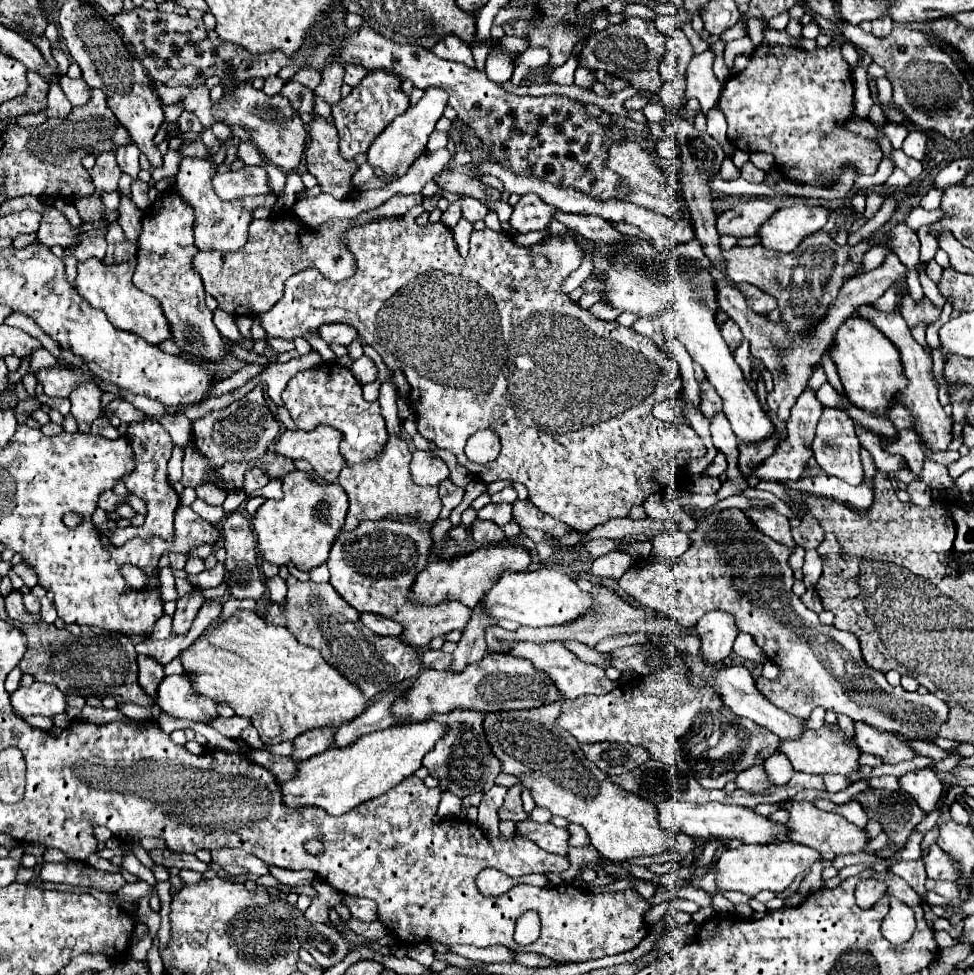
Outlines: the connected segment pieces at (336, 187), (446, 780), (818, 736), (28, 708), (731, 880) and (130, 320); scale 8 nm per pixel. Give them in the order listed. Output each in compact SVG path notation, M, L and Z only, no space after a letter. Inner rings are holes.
M312 117L308 123L308 135L310 139L304 151L308 171L316 177L324 193L346 199L354 191L350 177L358 165L340 157L336 127L324 117Z
M454 709L446 715L438 715L432 719L450 727L450 731L436 743L436 747L422 761L430 775L438 779L440 789L450 791L458 797L488 791L494 785L494 777L502 773L502 763L498 763L498 757L494 757L494 753L490 751L490 743L486 743L482 713L470 709Z
M822 725L816 731L806 731L796 741L782 741L778 751L788 755L790 763L796 771L814 773L814 775L840 773L840 775L846 775L846 777L850 773L858 773L860 755L862 755L862 751L858 751L858 747L854 747L854 737L846 739L846 733L840 727L830 727L830 725Z
M32 683L30 687L18 687L12 695L12 707L16 715L28 717L28 715L48 715L54 717L66 709L66 697L64 693L48 683Z
M778 843L778 845L740 845L738 849L726 849L716 861L716 887L720 891L740 891L750 897L768 889L774 893L784 891L796 875L810 867L820 853L798 845L798 843Z
M88 259L86 263L78 263L76 267L78 269L76 289L92 307L102 309L116 329L136 333L144 337L150 345L158 345L170 337L168 321L162 313L160 303L132 285L134 267L136 267L134 259L120 265L104 265L100 259Z

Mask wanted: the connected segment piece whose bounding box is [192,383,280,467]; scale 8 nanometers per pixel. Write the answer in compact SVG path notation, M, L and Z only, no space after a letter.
M260 383L228 407L192 421L192 441L196 449L210 459L210 467L220 467L228 461L248 461L254 457L262 457L268 451L268 445L278 437L278 431L280 425L266 407Z

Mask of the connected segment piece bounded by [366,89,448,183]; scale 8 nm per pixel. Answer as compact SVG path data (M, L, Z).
M428 89L426 93L424 93L424 97L416 103L416 105L412 105L412 107L408 107L408 111L404 113L404 115L400 115L400 117L396 117L376 139L374 139L374 143L370 145L370 149L368 149L368 163L372 165L372 167L380 167L382 171L384 171L384 181L386 183L392 183L392 181L396 181L396 179L400 179L406 171L408 171L408 167L426 151L426 143L428 143L428 137L430 137L430 133L434 131L434 125L436 125L436 121L442 117L442 113L444 113L444 107L446 107L446 93L442 91L442 89Z

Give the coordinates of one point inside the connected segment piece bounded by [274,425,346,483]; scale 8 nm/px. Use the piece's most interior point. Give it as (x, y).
(319, 447)

